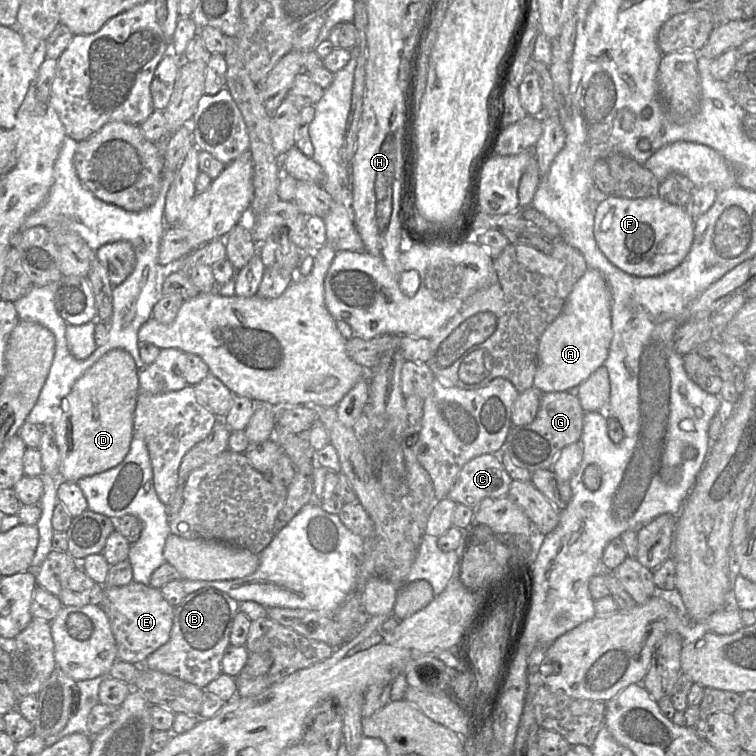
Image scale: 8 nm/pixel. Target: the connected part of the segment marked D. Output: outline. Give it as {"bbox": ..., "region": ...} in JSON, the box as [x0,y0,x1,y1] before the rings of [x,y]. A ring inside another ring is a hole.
{"bbox":[52,349,140,482],"region":[[[112,349],[92,365],[65,397],[62,414],[52,428],[60,454],[59,478],[77,482],[120,464],[130,450],[134,413],[140,393],[134,358],[123,349]]]}

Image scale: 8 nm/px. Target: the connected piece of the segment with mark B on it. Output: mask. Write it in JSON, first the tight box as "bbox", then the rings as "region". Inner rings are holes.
{"bbox":[146,588,239,690],"region":[[[202,588],[186,595],[182,602],[174,607],[173,626],[168,642],[147,657],[146,667],[153,671],[175,676],[205,690],[208,684],[222,673],[222,658],[230,646],[230,634],[238,612],[239,603],[227,593],[215,588]]]}

